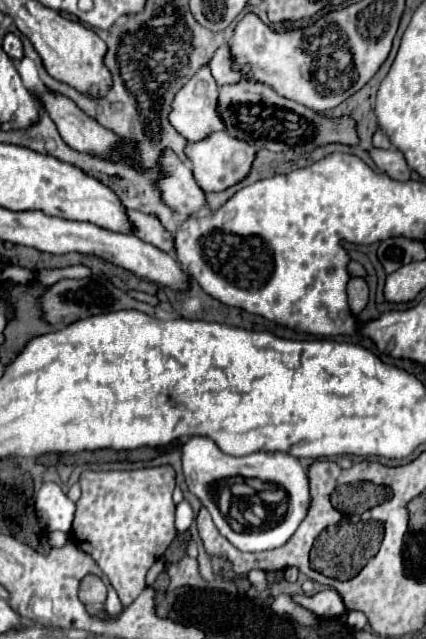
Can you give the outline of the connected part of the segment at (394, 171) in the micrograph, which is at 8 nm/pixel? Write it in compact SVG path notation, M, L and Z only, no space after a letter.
M372 147L370 157L378 165L378 169L382 169L388 177L392 177L396 181L408 181L410 179L410 167L398 149L392 151L392 149Z

